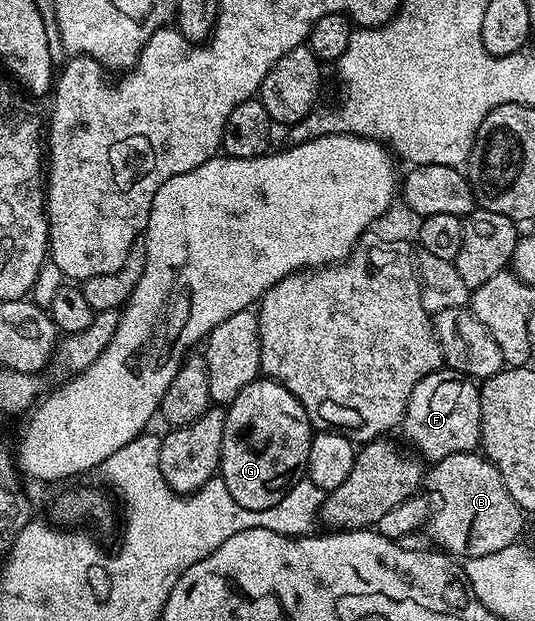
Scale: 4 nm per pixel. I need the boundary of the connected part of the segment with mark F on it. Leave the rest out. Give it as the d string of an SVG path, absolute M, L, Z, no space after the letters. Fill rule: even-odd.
M438 369L415 385L400 430L422 460L436 461L451 453L477 451L481 441L481 392L470 376Z

